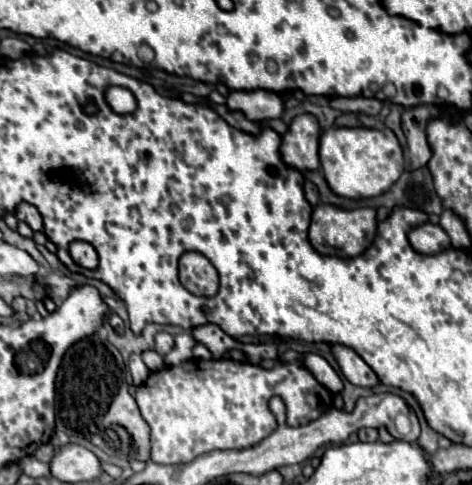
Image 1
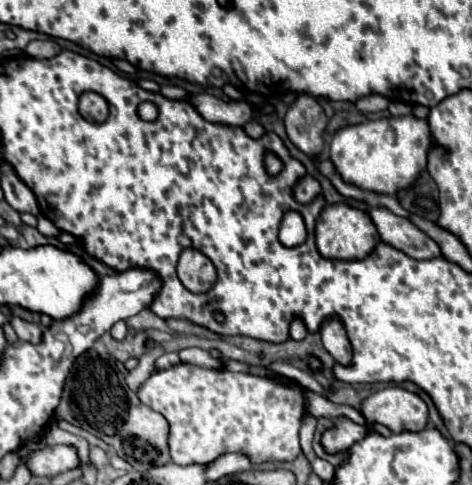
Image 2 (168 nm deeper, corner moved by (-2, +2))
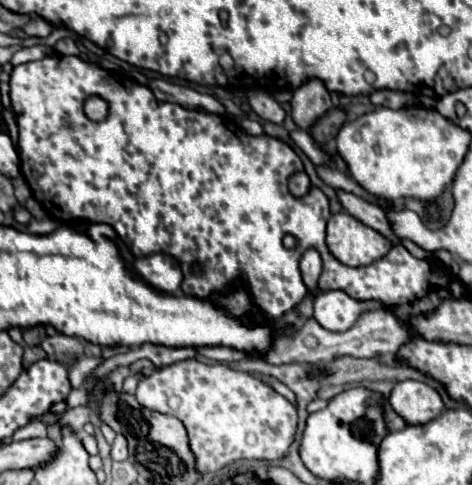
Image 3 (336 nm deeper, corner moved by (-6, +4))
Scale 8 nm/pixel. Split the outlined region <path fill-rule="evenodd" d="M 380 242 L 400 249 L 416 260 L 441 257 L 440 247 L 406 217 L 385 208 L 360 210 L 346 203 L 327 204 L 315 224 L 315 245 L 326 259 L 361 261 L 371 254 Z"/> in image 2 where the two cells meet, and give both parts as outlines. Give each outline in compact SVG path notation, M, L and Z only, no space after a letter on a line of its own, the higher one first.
M346 203L327 204L315 224L315 245L326 259L361 261L371 254L381 242L381 237L368 217L367 210L351 207Z
M369 208L367 215L371 217L381 242L400 249L412 259L428 260L441 257L440 247L408 218L395 215L385 208Z

